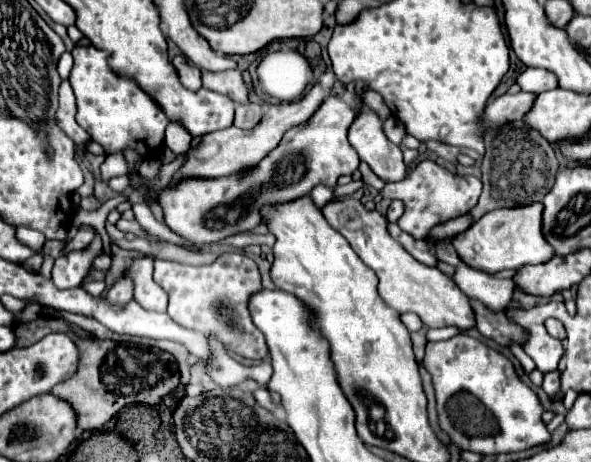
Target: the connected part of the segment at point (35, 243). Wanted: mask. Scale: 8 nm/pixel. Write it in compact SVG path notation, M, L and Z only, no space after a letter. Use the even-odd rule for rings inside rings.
M24 227L18 229L18 239L20 239L22 243L26 243L26 245L28 245L30 249L34 249L34 251L42 249L42 245L44 245L44 241L46 241L46 237L44 237L42 233L30 231L30 229L24 229Z

